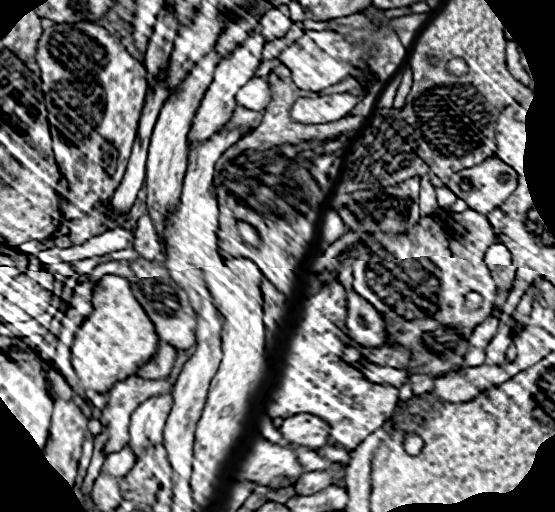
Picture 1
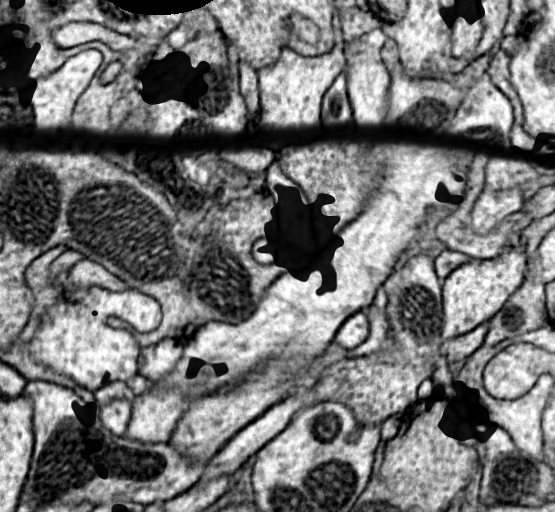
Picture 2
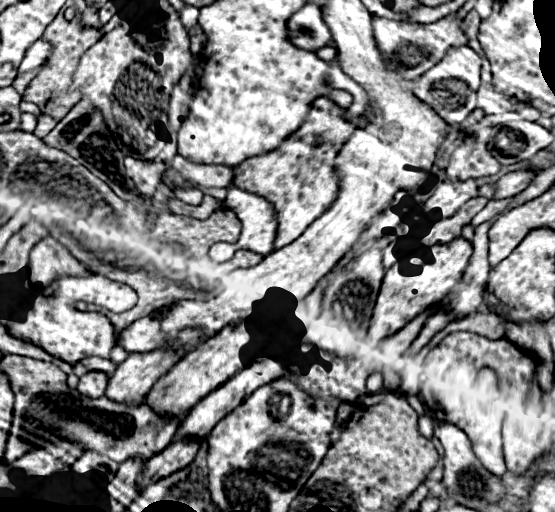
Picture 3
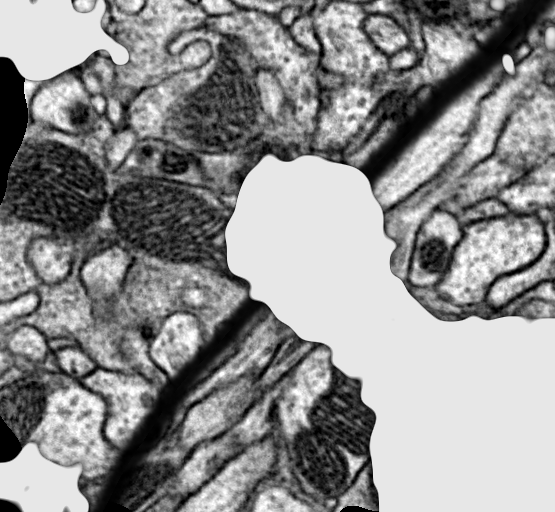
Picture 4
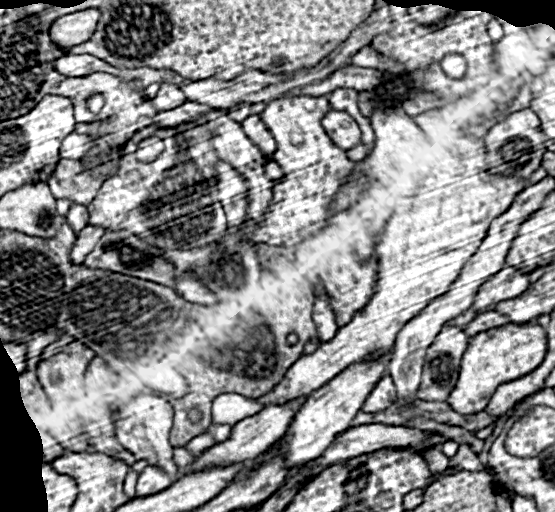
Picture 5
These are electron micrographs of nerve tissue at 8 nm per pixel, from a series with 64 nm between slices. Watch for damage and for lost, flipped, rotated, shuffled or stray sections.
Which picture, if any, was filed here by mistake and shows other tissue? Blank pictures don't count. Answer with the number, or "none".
none

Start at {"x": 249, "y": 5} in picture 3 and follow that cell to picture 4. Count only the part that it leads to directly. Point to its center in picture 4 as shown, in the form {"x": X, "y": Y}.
{"x": 345, "y": 49}

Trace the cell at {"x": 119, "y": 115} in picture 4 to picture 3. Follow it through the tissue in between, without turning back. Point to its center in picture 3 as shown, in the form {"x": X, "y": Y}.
{"x": 29, "y": 122}

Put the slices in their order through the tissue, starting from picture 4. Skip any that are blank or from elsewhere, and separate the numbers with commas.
4, 5, 1, 3, 2

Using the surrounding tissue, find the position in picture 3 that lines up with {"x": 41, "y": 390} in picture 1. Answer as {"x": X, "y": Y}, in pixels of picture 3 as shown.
{"x": 505, "y": 270}

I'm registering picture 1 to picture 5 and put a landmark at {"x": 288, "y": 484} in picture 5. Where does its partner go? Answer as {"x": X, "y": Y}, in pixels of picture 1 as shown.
{"x": 155, "y": 98}

